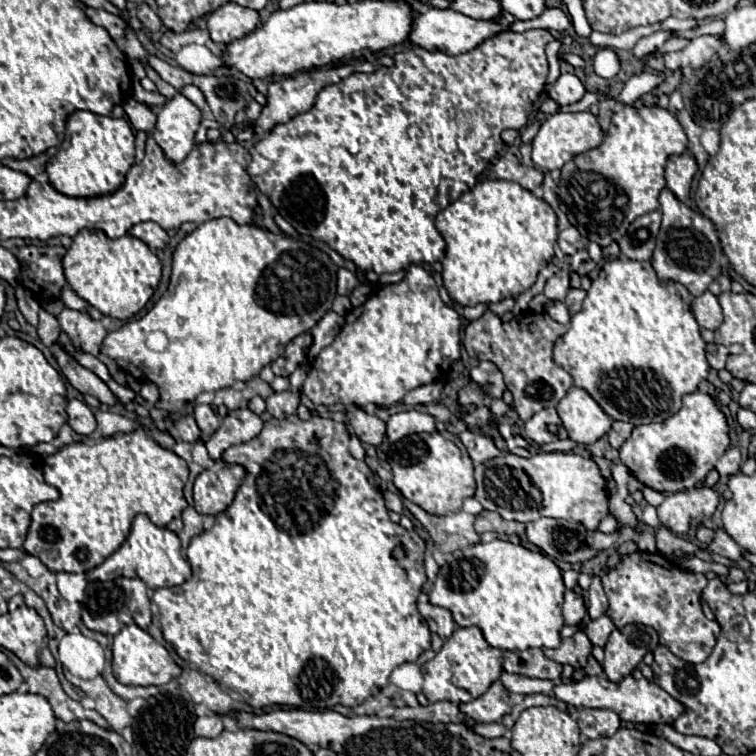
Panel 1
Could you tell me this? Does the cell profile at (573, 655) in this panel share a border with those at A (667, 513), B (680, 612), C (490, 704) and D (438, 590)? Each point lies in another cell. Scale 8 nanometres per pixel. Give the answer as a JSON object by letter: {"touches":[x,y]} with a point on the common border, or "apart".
{"A":"apart","B":"apart","C":"apart","D":{"touches":[554,647]}}

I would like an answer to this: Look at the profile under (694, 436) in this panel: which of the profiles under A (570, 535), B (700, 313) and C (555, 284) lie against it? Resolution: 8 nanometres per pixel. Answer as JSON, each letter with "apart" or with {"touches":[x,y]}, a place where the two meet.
{"A":"apart","B":"apart","C":"apart"}

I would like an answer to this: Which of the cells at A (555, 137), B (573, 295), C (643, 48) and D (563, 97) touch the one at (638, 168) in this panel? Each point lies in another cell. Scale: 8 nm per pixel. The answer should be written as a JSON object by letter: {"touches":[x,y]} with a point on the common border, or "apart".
{"A":{"touches":[583,152]},"B":"apart","C":"apart","D":"apart"}

